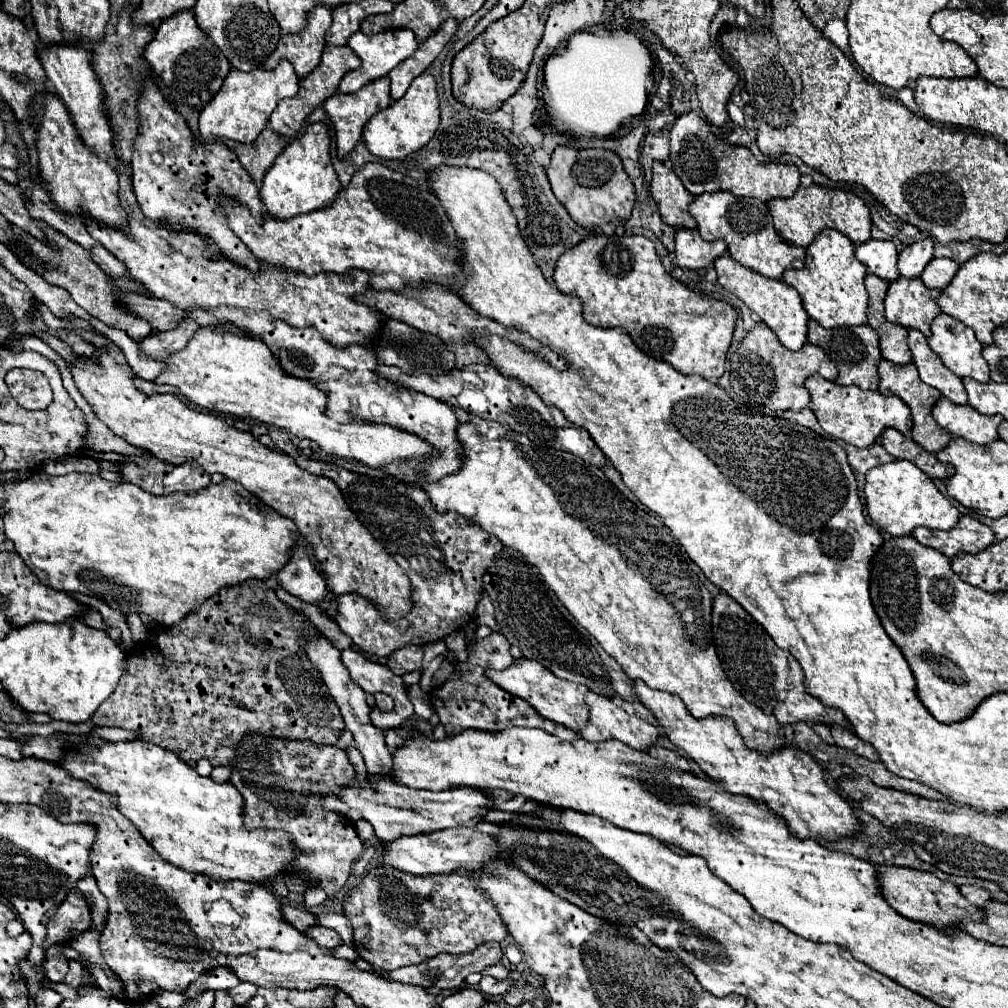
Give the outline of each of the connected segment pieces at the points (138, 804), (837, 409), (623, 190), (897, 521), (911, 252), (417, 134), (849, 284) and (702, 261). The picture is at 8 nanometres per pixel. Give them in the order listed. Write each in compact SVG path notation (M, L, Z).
M144 740L104 742L102 746L84 742L66 746L60 766L78 780L88 780L98 790L118 794L118 810L128 820L132 820L132 824L164 860L178 868L204 872L216 880L244 880L258 884L276 878L286 870L292 870L292 860L296 858L292 838L286 832L278 830L246 830L242 824L242 794L230 782L216 784L212 782L212 778L200 776L196 770L188 768L188 764L182 762L174 752L168 752Z
M814 374L806 380L806 388L812 398L812 410L820 426L834 438L844 440L856 448L868 448L876 442L886 428L896 428L898 432L910 436L912 414L910 408L896 396L882 396L880 392L862 390L858 386L838 386L824 380L820 374Z
M558 146L546 172L554 196L578 226L610 236L614 234L616 226L624 224L630 218L636 196L618 154L610 150L576 150Z
M894 460L882 466L876 466L866 472L866 508L872 522L892 536L910 536L914 528L924 526L930 530L950 530L958 524L960 512L952 504L950 498L946 498L934 482L920 472L912 462L908 460Z
M924 238L906 246L898 256L898 272L904 278L918 278L932 260L932 240Z
M428 72L416 76L412 80L408 92L392 102L388 108L380 110L376 116L368 120L364 126L364 144L370 154L384 158L384 160L404 160L406 156L418 152L432 140L436 128L440 124L440 110L438 110L438 94L436 94L436 80Z
M838 230L820 232L806 248L804 270L788 270L782 280L796 288L810 318L816 318L824 328L868 324L868 292L864 286L866 268L854 256L854 244Z
M678 230L676 232L676 262L682 270L700 270L710 266L716 258L726 252L726 242L706 242L700 238L698 230Z

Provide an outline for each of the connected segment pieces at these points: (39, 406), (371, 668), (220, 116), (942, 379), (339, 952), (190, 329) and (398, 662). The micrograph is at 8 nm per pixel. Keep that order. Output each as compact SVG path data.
M14 368L6 374L6 386L14 400L26 410L44 410L52 402L52 390L42 372Z
M352 648L342 652L342 662L348 666L352 680L360 684L368 694L390 694L390 668L386 664L372 662Z
M280 60L280 64L272 70L254 70L254 72L240 72L230 70L220 92L206 104L200 112L200 140L202 142L218 142L218 140L234 140L234 142L254 142L270 114L276 110L278 102L298 92L298 76L288 60Z
M910 330L908 332L908 346L912 350L914 364L920 372L920 380L924 384L940 390L942 396L946 396L948 400L952 400L956 404L968 404L968 400L966 400L968 396L964 392L962 380L944 366L944 362L940 360L940 356L936 352L932 352L932 348L928 346L922 332Z
M341 945L333 949L333 955L350 961L356 961L359 958L358 952L353 946Z
M186 320L186 322L182 322L178 328L168 330L168 332L160 332L160 334L146 336L146 338L140 340L138 344L140 344L140 350L142 350L146 356L152 356L154 360L164 362L166 356L170 356L172 352L184 348L198 328L200 328L200 326L198 326L194 320Z
M420 646L400 648L400 650L396 650L388 658L388 666L398 676L402 676L406 672L412 672L412 670L420 670L420 666L422 666L422 654L424 654L424 650Z

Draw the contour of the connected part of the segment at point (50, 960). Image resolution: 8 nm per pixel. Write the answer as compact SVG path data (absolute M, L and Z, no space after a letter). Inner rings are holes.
M60 944L60 946L50 946L48 952L46 952L46 976L50 982L62 982L66 972L68 972L68 958L64 956L62 948L66 944Z

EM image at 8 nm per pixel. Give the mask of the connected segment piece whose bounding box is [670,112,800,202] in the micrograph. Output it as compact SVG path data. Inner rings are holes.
M694 112L678 116L670 132L670 168L682 180L692 196L706 192L732 192L734 196L758 198L770 202L772 198L790 198L800 188L800 172L792 164L760 164L748 148L728 146L718 140L704 118Z

